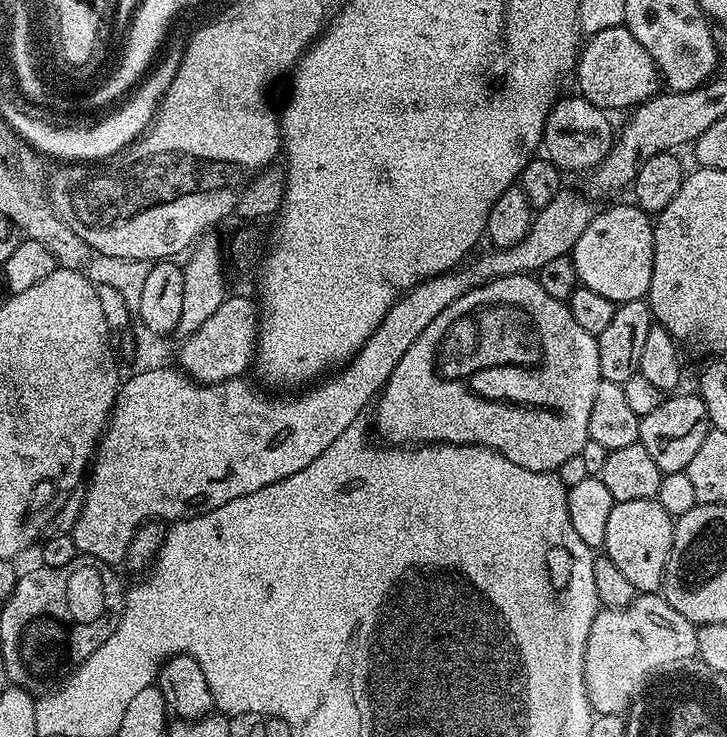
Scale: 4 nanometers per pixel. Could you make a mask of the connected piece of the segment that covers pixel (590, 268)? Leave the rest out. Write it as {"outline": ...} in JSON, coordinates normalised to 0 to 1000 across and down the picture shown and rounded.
{"outline":[[[873,275],[847,277],[832,288],[821,286],[814,294],[812,307],[801,312],[801,323],[787,336],[784,343],[790,355],[794,381],[802,389],[828,399],[828,404],[839,404],[847,414],[860,412],[868,407],[883,407],[890,403],[894,388],[894,372],[900,361],[900,299],[893,289],[875,281]]]}

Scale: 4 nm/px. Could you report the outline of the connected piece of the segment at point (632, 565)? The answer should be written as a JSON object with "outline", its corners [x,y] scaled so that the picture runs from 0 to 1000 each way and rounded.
{"outline":[[[898,676],[873,678],[872,681],[847,681],[845,692],[839,692],[839,703],[834,708],[834,735],[829,753],[850,768],[854,779],[872,795],[876,805],[902,806],[913,791],[916,763],[924,745],[924,719],[927,703],[911,692],[911,687]]]}

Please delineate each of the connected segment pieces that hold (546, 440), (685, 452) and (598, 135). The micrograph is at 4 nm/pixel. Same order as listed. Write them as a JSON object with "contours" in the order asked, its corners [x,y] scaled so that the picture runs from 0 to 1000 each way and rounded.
{"contours":[[[[736,373],[685,374],[680,380],[655,387],[635,404],[630,404],[580,453],[575,453],[575,464],[553,480],[547,497],[542,497],[542,507],[528,520],[517,554],[517,586],[524,592],[524,598],[539,605],[550,605],[560,600],[567,605],[585,602],[662,602],[664,608],[678,608],[689,613],[702,627],[718,632],[724,638],[736,640],[765,640],[779,627],[779,621],[798,617],[801,605],[809,598],[809,579],[812,578],[812,556],[817,547],[817,533],[823,531],[825,517],[825,498],[823,497],[823,464],[820,457],[806,453],[795,437],[790,437],[790,426],[784,426],[780,411],[768,404],[757,404],[751,393],[746,393],[741,379]]],[[[937,535],[920,536],[908,547],[905,556],[900,556],[894,562],[880,566],[880,600],[883,605],[889,605],[889,612],[894,616],[894,621],[900,621],[900,628],[905,631],[909,643],[915,640],[939,640],[949,632],[949,621],[955,621],[966,600],[971,596],[975,583],[974,558],[968,550],[968,543],[960,535],[952,537],[935,537]]],[[[795,128],[766,134],[752,157],[752,168],[744,190],[750,213],[779,236],[801,231],[809,233],[820,228],[832,217],[846,190],[845,172],[842,174],[835,157],[838,156],[829,148],[817,144]]]]}

